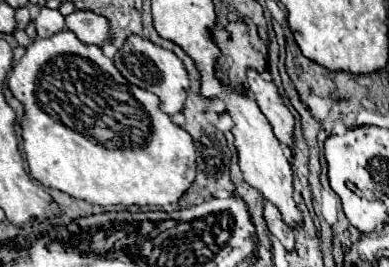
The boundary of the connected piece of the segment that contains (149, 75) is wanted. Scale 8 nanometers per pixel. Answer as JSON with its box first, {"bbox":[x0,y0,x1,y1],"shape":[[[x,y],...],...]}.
{"bbox":[114,35,190,115],"shape":[[[130,35],[126,39],[124,47],[118,51],[118,57],[114,57],[114,65],[132,85],[158,95],[164,105],[166,115],[174,115],[174,113],[182,111],[188,89],[190,89],[190,79],[188,79],[188,71],[186,71],[184,63],[172,51],[166,51],[138,35]]]}

